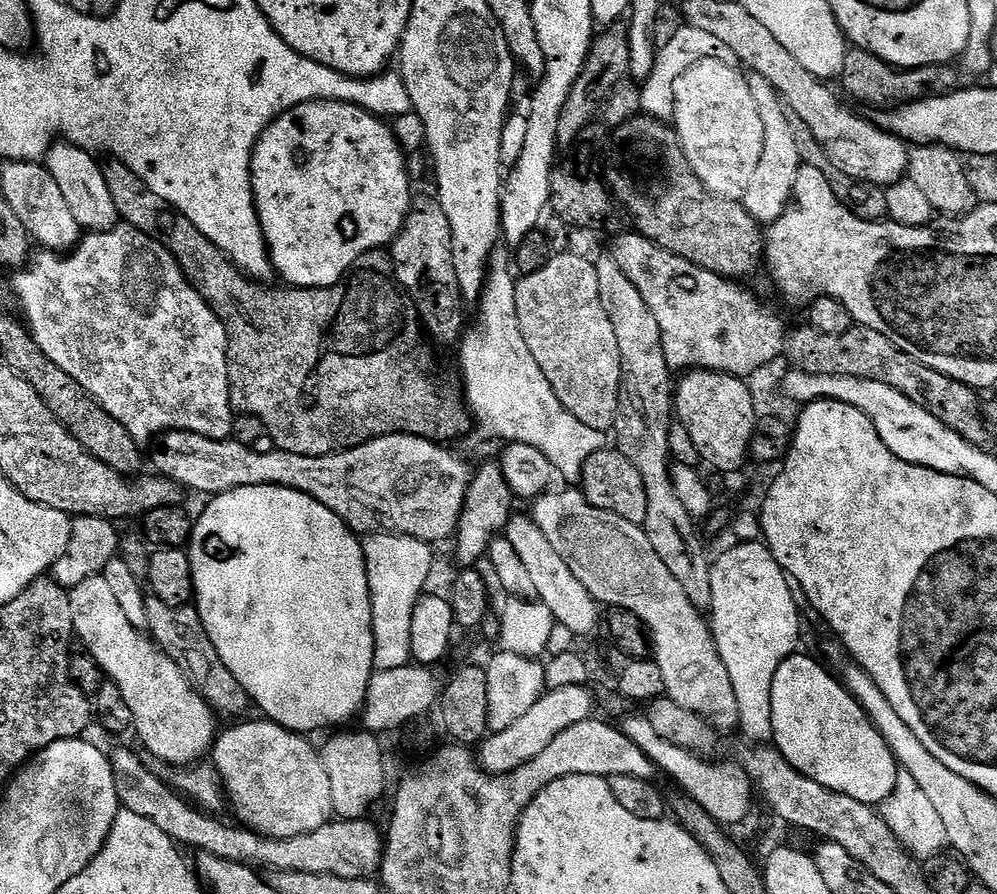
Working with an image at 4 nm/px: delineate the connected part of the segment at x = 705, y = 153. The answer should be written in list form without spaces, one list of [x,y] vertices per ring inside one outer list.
[[[704,59],[677,79],[673,96],[676,137],[692,173],[713,196],[743,201],[764,145],[762,114],[758,114],[745,73],[724,61]]]

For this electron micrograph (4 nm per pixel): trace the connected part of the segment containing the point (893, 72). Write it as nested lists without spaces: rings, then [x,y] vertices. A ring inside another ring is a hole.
[[[853,47],[846,54],[842,73],[844,88],[860,104],[869,104],[875,110],[889,110],[916,100],[925,100],[937,94],[947,94],[961,83],[952,64],[935,64],[921,68],[894,68],[882,58]]]

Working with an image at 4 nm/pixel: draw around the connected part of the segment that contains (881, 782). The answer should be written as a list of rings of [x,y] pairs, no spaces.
[[[793,654],[778,666],[772,687],[772,738],[771,743],[780,751],[782,758],[794,766],[803,776],[809,776],[826,790],[846,794],[854,802],[873,806],[883,805],[894,794],[898,774],[902,771],[896,755],[890,750],[886,738],[872,725],[872,720],[863,706],[848,693],[847,688],[835,675],[832,676],[816,660]]]

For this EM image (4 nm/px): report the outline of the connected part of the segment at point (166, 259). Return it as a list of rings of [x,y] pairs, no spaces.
[[[120,222],[108,232],[88,232],[80,243],[67,254],[47,250],[37,251],[29,259],[27,265],[19,269],[13,276],[16,277],[12,280],[12,288],[16,291],[17,298],[20,299],[20,308],[24,311],[25,316],[23,319],[26,321],[28,331],[32,334],[32,340],[38,342],[42,354],[46,354],[46,358],[50,358],[50,362],[54,362],[54,366],[58,366],[58,370],[70,374],[70,378],[74,378],[74,382],[78,382],[78,386],[82,386],[84,393],[96,400],[98,406],[102,406],[102,410],[106,410],[106,414],[110,414],[110,418],[122,422],[122,426],[126,426],[126,430],[130,430],[130,438],[134,438],[137,444],[147,445],[147,440],[155,441],[165,432],[193,432],[215,440],[226,440],[231,437],[234,409],[228,385],[226,326],[222,326],[218,314],[214,314],[214,310],[210,310],[210,306],[204,301],[202,294],[198,294],[198,290],[194,290],[194,286],[178,266],[174,254],[170,254],[170,250],[166,250],[166,246],[162,246],[154,238],[142,234],[142,230],[138,230],[132,224]]]

